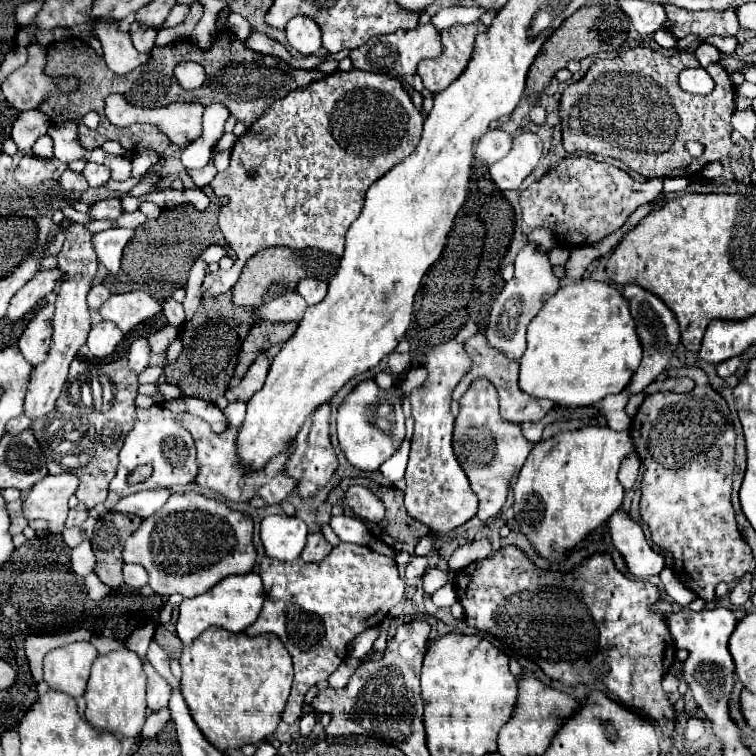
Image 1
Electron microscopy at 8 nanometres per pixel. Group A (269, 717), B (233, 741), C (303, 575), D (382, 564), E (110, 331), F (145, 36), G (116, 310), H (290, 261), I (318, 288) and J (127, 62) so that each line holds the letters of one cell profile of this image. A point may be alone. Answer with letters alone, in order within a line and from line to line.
A B
C D
E
F
G
H
I
J

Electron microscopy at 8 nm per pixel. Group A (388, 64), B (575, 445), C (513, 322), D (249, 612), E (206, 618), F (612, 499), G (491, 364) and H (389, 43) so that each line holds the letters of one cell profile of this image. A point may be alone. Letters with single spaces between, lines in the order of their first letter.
A H
B F
C
D E
G

